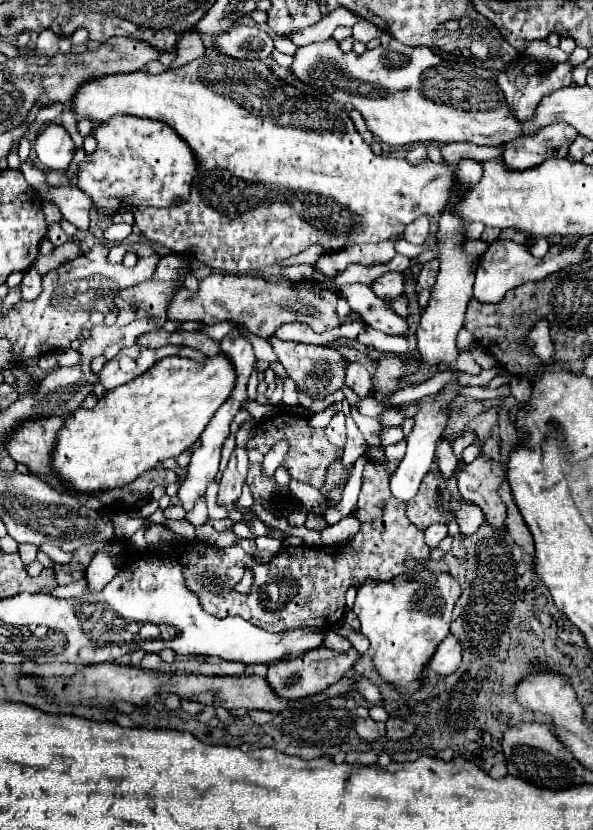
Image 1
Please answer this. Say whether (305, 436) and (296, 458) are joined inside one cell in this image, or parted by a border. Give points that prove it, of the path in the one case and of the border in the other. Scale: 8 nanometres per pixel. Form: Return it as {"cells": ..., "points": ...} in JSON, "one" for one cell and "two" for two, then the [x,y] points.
{"cells":"one","points":[[298,447]]}

